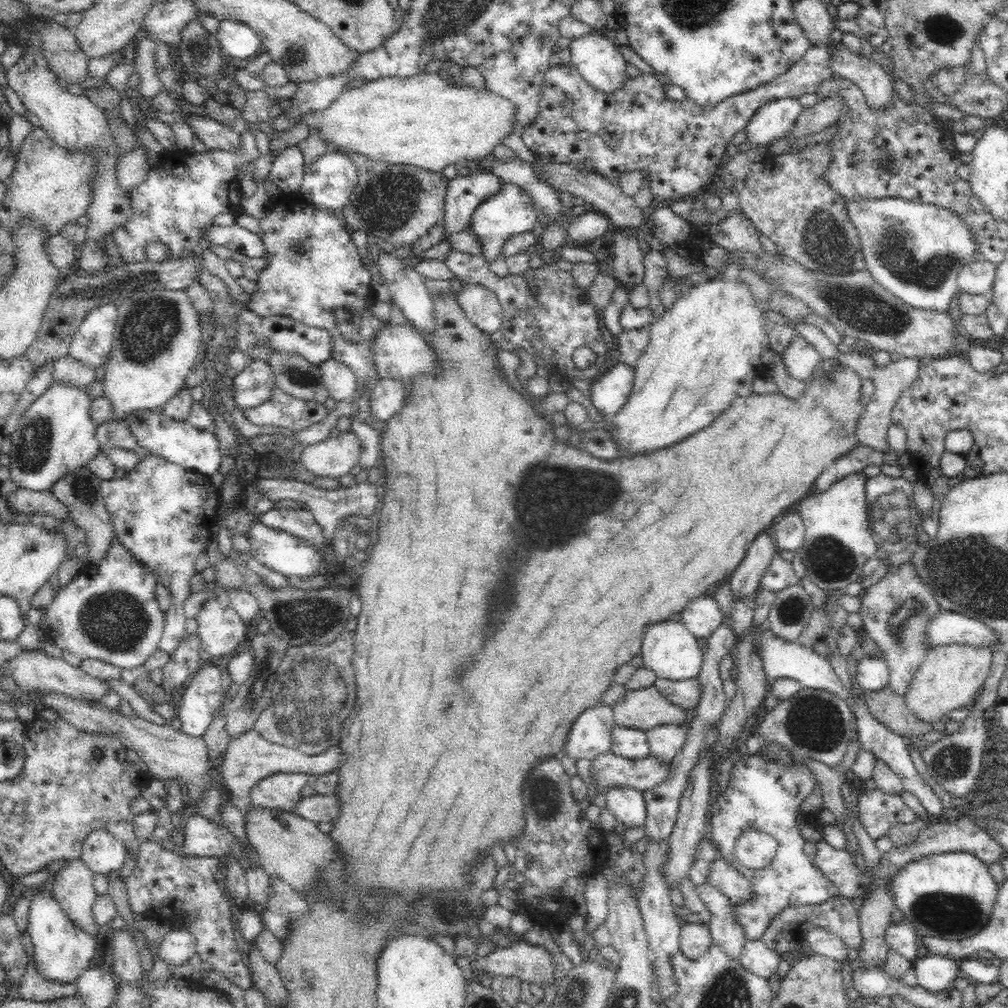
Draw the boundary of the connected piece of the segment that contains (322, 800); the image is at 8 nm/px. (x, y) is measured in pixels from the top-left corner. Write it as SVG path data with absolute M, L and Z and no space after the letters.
M311 795L295 804L293 812L312 822L331 822L338 819L339 799L334 795Z

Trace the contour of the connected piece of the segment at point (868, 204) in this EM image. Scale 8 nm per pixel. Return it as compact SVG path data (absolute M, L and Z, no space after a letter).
M900 198L870 199L860 202L845 199L845 203L850 220L858 229L862 241L861 252L865 258L866 269L871 272L878 284L914 308L948 313L950 302L960 292L957 285L960 269L974 260L985 259L976 251L978 241L974 241L976 237L970 231L970 227L956 213L949 210Z

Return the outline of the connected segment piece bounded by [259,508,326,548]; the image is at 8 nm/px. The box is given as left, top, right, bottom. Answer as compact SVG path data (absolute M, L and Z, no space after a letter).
M272 508L260 514L259 520L270 528L285 530L296 538L305 538L308 542L317 544L319 548L326 542L322 527L308 508Z

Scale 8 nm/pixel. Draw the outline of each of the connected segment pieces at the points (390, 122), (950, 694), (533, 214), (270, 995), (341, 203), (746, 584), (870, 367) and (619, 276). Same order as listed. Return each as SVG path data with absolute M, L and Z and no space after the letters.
M424 71L406 78L386 77L370 81L358 88L352 88L345 92L342 91L340 96L338 96L327 109L304 114L304 116L302 116L302 122L306 123L310 130L318 128L321 134L320 136L326 138L328 142L332 142L334 146L338 146L340 150L352 151L364 155L366 158L373 161L384 161L388 164L410 165L435 173L441 171L445 166L448 166L448 164L454 165L458 160L466 160L466 162L474 160L478 162L482 160L482 158L492 154L494 148L502 142L505 136L517 131L518 120L516 120L515 116L515 106L509 98L498 96L485 87L483 89L477 89L468 84L457 85L452 79L453 78L445 75L440 76L437 73L428 73Z
M964 644L934 647L915 670L908 690L902 694L910 713L924 722L934 724L947 713L971 704L982 692L992 658L992 651L986 647Z
M501 181L498 192L490 194L482 204L478 204L475 208L468 227L472 229L474 237L478 239L478 245L482 247L480 257L484 257L490 264L503 255L502 247L513 234L532 230L534 222L540 217L540 212L536 210L531 196L521 186Z
M256 942L250 944L252 948L248 950L247 967L252 980L251 986L263 992L269 1004L280 1006L282 1002L286 1002L286 987L282 984L276 967L264 959Z
M326 152L304 173L299 196L328 211L344 212L358 177L356 165L345 152Z
M764 528L762 532L756 534L742 562L727 578L736 599L752 594L758 588L760 578L766 572L776 550L776 543L771 539L769 528Z
M839 352L836 360L840 361L843 366L854 370L860 375L860 378L869 378L874 383L876 390L874 390L874 394L872 394L872 398L870 398L865 412L857 419L855 435L858 437L860 444L870 447L875 451L883 452L883 454L888 456L893 449L888 444L886 434L890 422L892 422L894 406L896 406L896 402L900 400L900 396L902 396L904 392L908 392L908 390L912 388L912 384L916 382L916 379L920 378L920 366L922 366L923 360L900 357L897 362L891 362L891 364L888 364L886 368L882 368L882 370L874 366L874 360L869 354L858 355Z
M627 228L617 229L614 238L615 259L612 262L611 273L619 284L628 290L633 289L644 280L644 263L639 240L632 237Z

